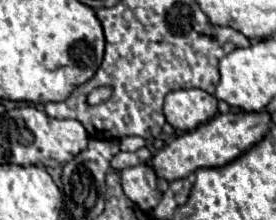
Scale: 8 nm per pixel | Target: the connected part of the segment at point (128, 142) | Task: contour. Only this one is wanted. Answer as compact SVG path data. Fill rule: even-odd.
M129 136L119 140L119 148L121 151L135 152L145 146L145 140L138 136Z

